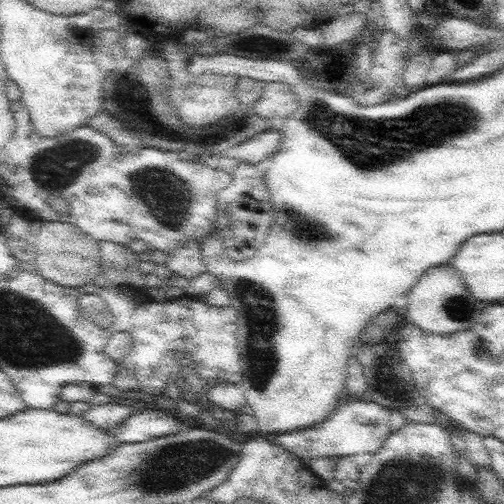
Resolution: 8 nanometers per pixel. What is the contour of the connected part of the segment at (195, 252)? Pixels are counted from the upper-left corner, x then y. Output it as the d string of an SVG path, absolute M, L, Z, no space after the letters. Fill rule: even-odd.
M187 240L179 246L179 250L171 252L169 254L169 260L167 260L167 270L171 274L177 274L177 276L183 276L187 278L189 282L193 278L197 278L199 274L207 272L205 268L205 262L201 260L201 242L197 240Z

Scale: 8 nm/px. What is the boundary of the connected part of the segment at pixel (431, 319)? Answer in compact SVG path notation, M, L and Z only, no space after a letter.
M449 262L441 264L437 268L429 268L419 284L415 284L409 290L409 304L407 304L407 320L413 322L417 328L433 332L433 334L453 334L471 328L483 312L483 306L479 308L477 298L467 288L465 280L461 278L459 270Z

